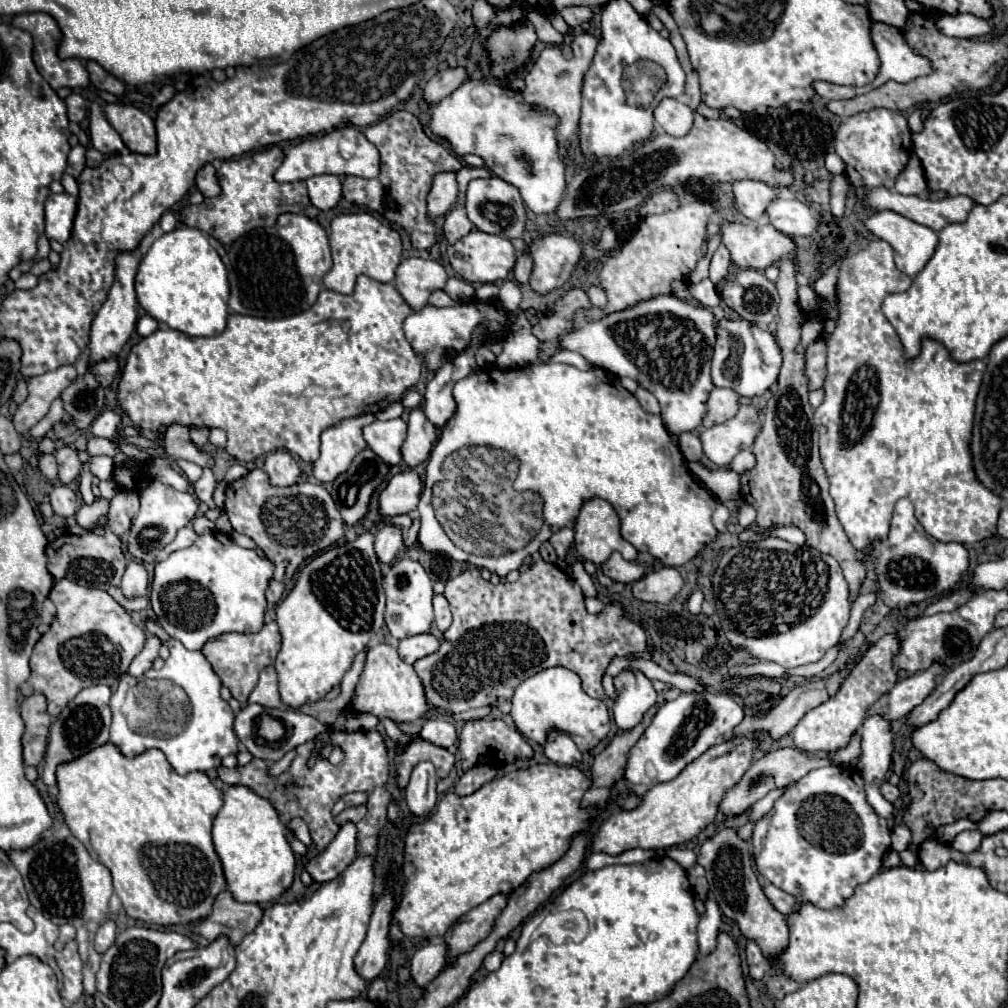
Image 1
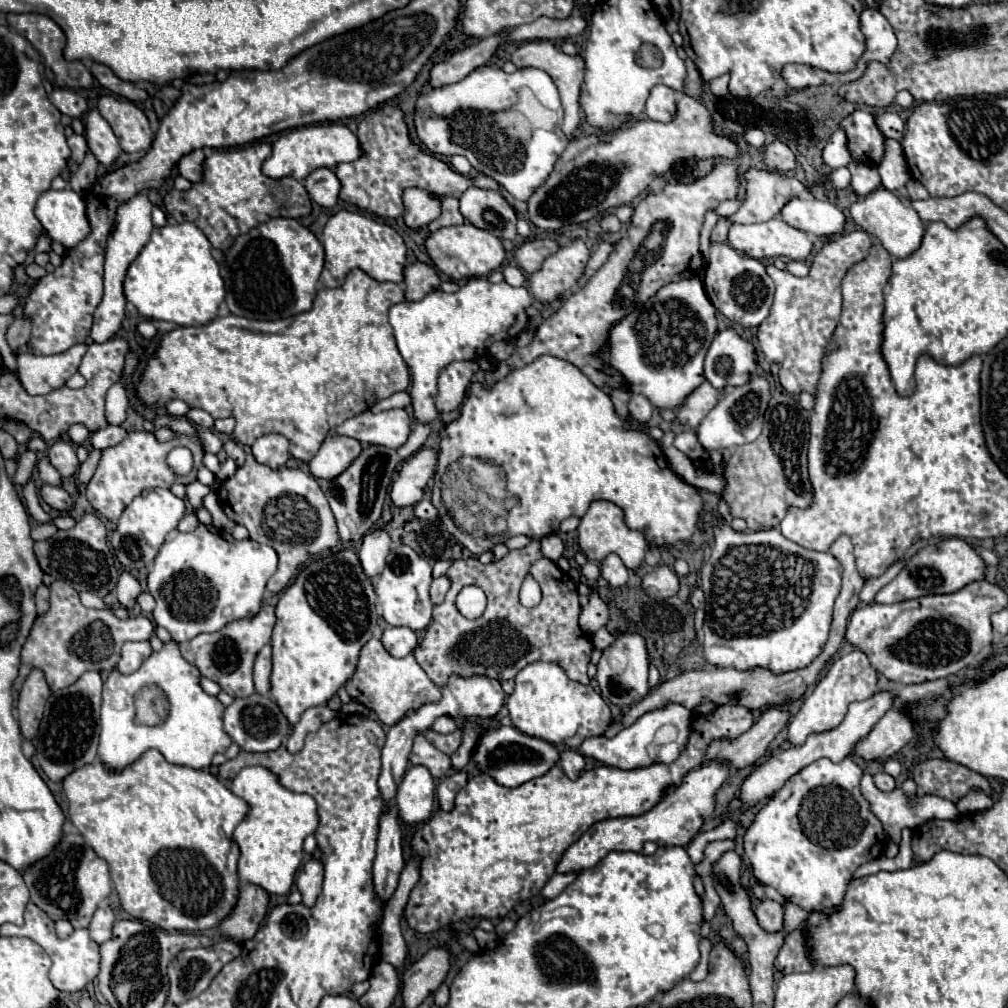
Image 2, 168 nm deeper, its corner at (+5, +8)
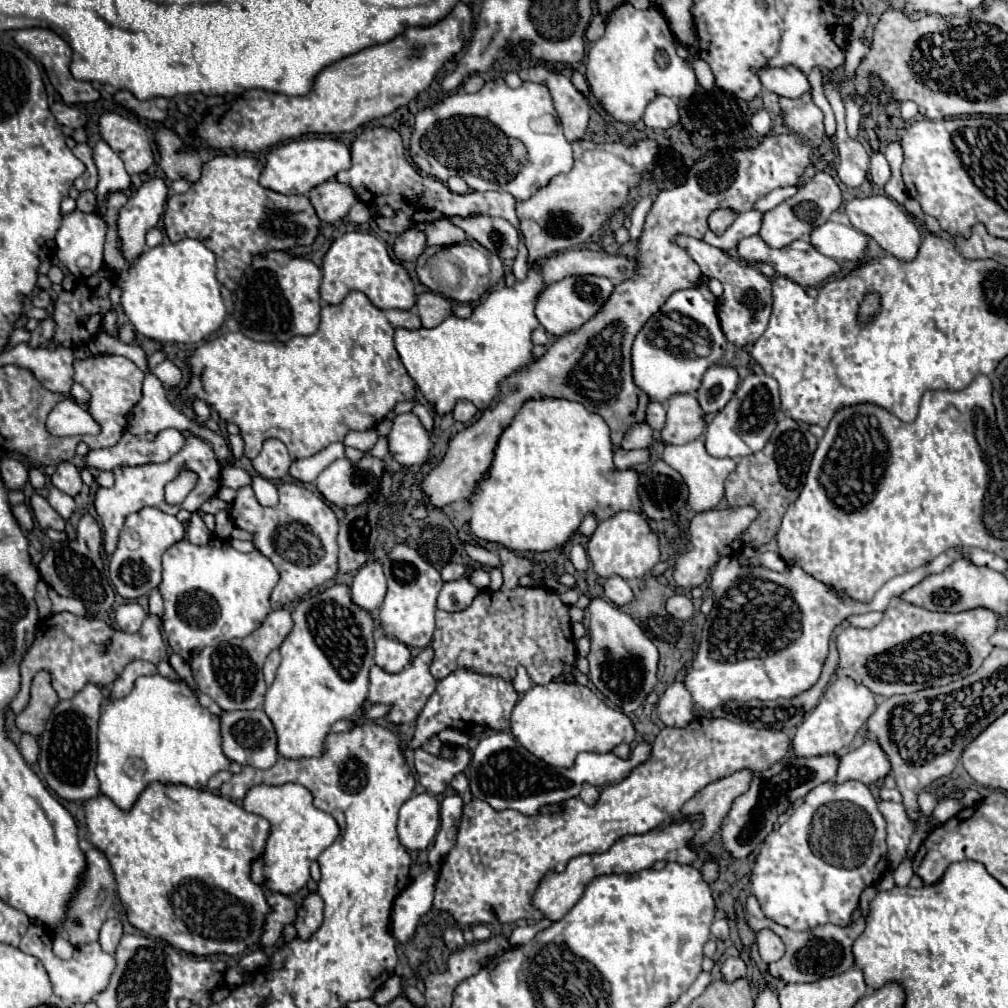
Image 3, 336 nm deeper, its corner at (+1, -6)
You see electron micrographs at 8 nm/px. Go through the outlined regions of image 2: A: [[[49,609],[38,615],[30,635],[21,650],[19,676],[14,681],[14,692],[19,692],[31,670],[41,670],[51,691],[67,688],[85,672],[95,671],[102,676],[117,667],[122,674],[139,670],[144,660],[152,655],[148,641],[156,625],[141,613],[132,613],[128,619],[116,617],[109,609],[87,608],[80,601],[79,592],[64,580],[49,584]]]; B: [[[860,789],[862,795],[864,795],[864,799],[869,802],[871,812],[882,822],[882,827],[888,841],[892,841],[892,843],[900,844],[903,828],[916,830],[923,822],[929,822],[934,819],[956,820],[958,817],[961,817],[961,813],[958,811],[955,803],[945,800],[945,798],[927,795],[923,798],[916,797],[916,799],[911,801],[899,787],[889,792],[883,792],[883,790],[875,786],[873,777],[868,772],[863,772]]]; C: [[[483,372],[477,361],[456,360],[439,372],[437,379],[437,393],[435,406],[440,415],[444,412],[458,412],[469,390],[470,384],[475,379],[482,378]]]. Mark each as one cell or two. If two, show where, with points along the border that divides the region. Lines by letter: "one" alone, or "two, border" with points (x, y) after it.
A: two, border (147, 640), (126, 641), (120, 648), (117, 666)
B: one
C: one

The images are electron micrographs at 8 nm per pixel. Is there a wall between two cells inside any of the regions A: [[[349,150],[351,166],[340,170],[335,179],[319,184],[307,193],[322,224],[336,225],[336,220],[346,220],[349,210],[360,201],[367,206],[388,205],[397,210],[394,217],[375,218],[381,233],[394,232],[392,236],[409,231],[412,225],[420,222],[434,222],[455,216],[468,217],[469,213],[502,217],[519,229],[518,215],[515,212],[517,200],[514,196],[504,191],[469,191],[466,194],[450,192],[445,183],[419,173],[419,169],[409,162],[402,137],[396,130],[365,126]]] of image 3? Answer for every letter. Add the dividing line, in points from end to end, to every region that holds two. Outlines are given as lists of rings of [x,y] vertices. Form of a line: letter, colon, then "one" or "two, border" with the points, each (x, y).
A: two, border (335, 180), (347, 183), (359, 200)

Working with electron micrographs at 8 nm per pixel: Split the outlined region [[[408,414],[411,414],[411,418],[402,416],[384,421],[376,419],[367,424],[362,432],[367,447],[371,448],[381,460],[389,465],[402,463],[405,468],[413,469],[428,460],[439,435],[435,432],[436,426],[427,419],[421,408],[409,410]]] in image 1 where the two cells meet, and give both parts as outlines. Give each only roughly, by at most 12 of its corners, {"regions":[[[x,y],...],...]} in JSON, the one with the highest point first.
{"regions":[[[421,408],[409,410],[405,468],[428,460],[439,435]],[[405,416],[376,419],[363,439],[389,465],[402,463]]]}

